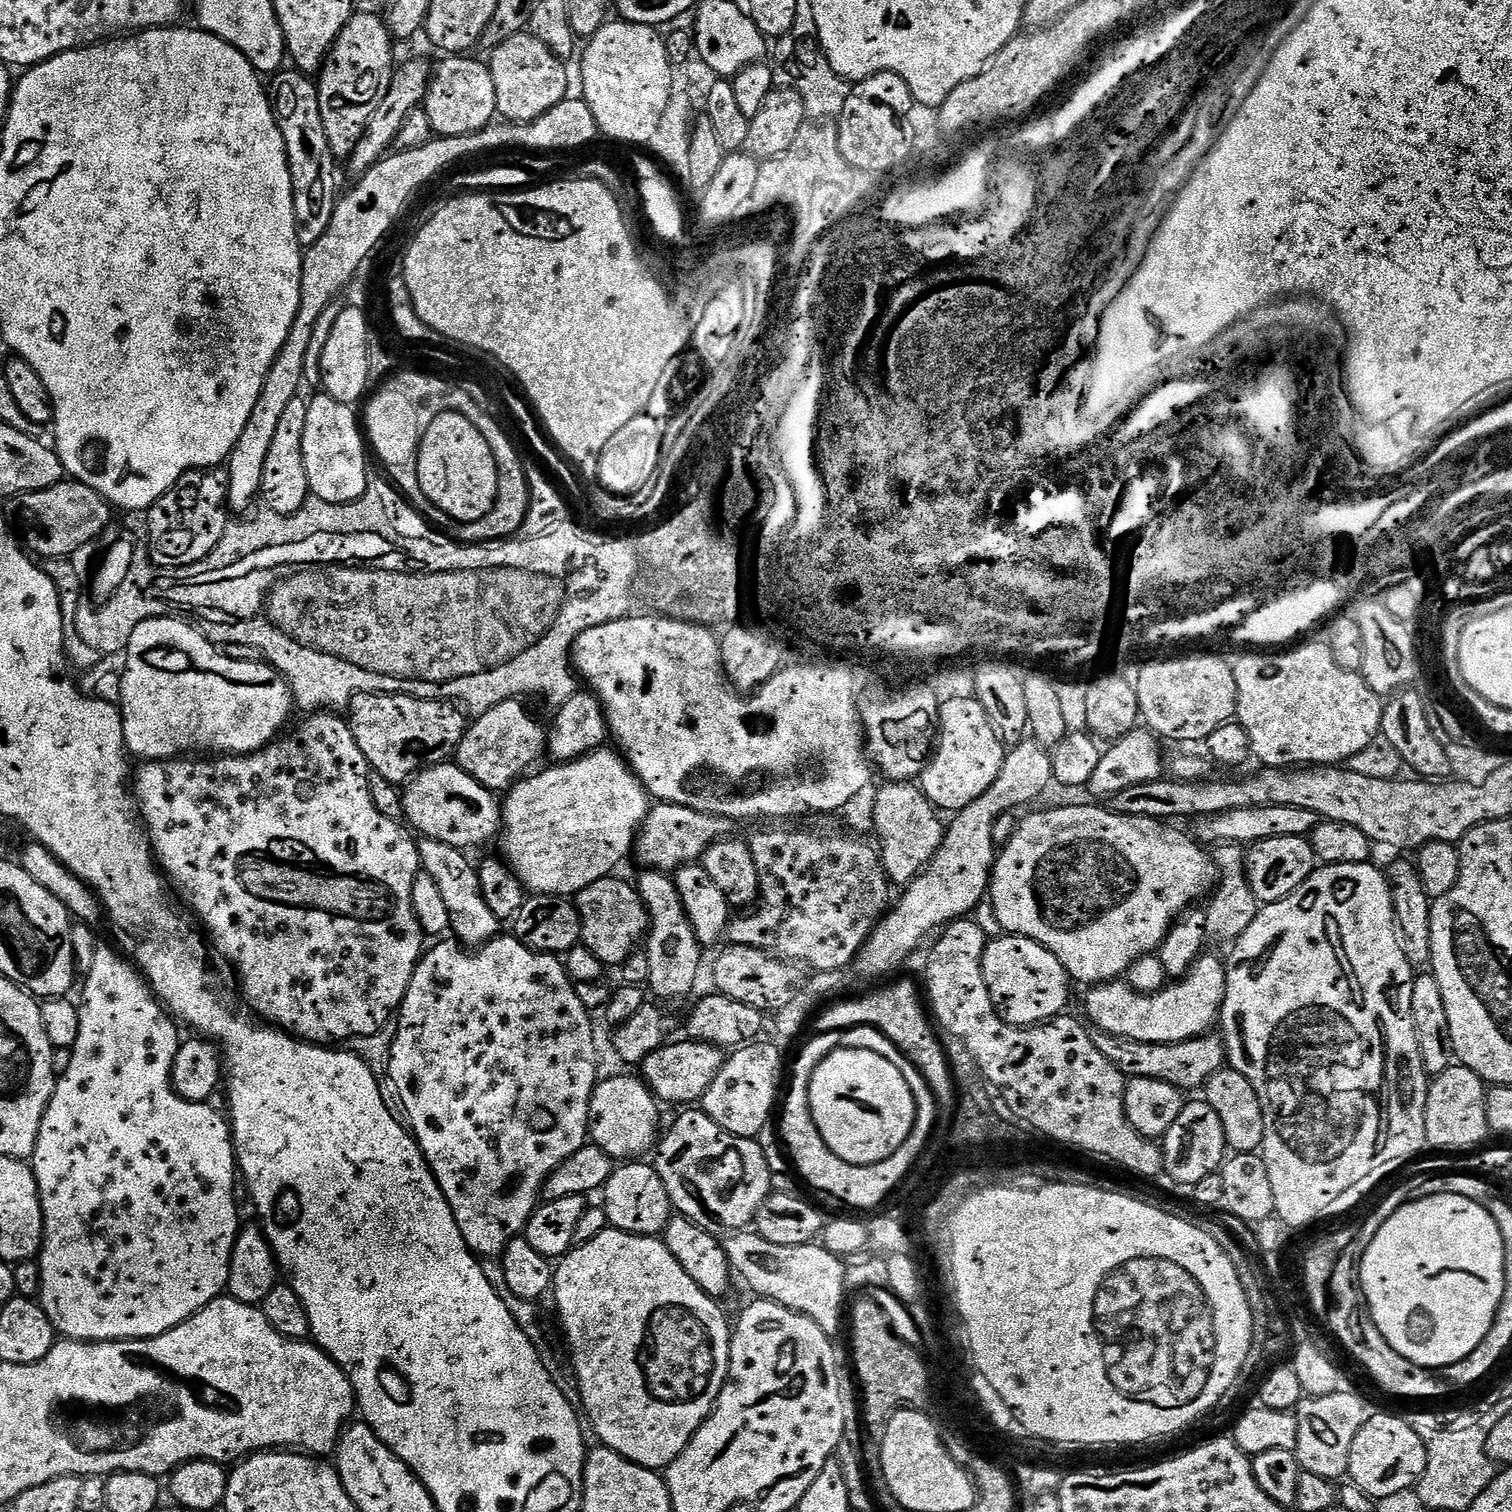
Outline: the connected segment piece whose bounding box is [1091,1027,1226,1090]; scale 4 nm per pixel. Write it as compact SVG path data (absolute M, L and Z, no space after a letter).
M1093 1027L1091 1034L1094 1046L1098 1046L1104 1057L1110 1058L1110 1062L1114 1062L1114 1066L1118 1066L1118 1070L1128 1080L1150 1078L1161 1080L1181 1090L1200 1090L1208 1083L1210 1077L1226 1064L1226 1044L1216 1034L1205 1034L1177 1044L1134 1042L1134 1038L1115 1036L1098 1027Z

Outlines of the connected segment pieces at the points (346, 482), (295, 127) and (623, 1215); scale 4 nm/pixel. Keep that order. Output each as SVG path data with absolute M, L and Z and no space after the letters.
M327 394L319 395L307 401L306 430L302 440L308 487L315 499L331 504L350 504L361 499L368 488L366 436L353 405L338 402Z
M280 70L271 77L270 99L288 151L298 242L305 249L309 249L314 246L314 242L318 242L318 238L322 238L322 234L326 234L334 218L338 199L338 191L336 192L338 161L330 150L330 142L326 138L326 126L322 122L320 109L319 87L313 81L311 84L308 81L311 79L299 70L286 71Z
M624 1162L613 1167L612 1176L606 1181L602 1189L602 1197L604 1196L602 1207L611 1227L635 1236L659 1237L673 1218L672 1199L666 1190L666 1182L662 1182L662 1178L656 1173L655 1167L651 1163L644 1163L648 1162Z

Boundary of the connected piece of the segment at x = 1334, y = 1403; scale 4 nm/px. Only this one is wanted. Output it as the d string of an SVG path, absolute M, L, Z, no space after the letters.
M1347 1390L1325 1396L1308 1396L1300 1401L1294 1411L1298 1422L1298 1446L1295 1454L1301 1469L1333 1482L1347 1477L1350 1446L1354 1446L1358 1430L1362 1430L1370 1415L1370 1409L1364 1405L1363 1398Z

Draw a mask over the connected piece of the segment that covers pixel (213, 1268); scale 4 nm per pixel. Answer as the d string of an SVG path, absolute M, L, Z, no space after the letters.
M98 954L93 958L92 965L86 970L85 976L88 977L84 980L84 1004L81 1003L79 1005L80 1034L78 1036L78 1042L70 1050L69 1056L72 1057L68 1060L68 1069L65 1072L63 1069L59 1073L56 1082L56 1093L52 1096L52 1101L48 1103L48 1109L42 1118L42 1126L40 1127L38 1142L36 1143L36 1152L30 1157L32 1172L36 1175L36 1181L40 1187L40 1201L44 1204L44 1247L41 1248L38 1257L42 1291L38 1297L38 1302L44 1307L48 1317L51 1318L57 1333L61 1337L70 1340L90 1340L93 1342L99 1342L101 1340L145 1340L151 1336L161 1336L170 1330L174 1330L174 1326L178 1326L182 1322L189 1320L194 1314L198 1314L198 1310L205 1308L210 1301L217 1300L220 1296L225 1295L228 1279L230 1278L230 1258L234 1250L236 1236L242 1227L240 1212L236 1209L236 1180L238 1184L236 1145L232 1143L232 1130L229 1121L226 1119L223 1111L221 1111L222 1113L215 1112L210 1106L211 1103L195 1104L193 1100L187 1100L180 1096L176 1092L176 1089L172 1087L172 1071L174 1070L176 1055L182 1043L182 1035L180 1036L179 1030L176 1029L177 1021L173 1019L160 997L156 995L151 983L146 979L145 973L131 959L128 960L123 960L120 956Z

